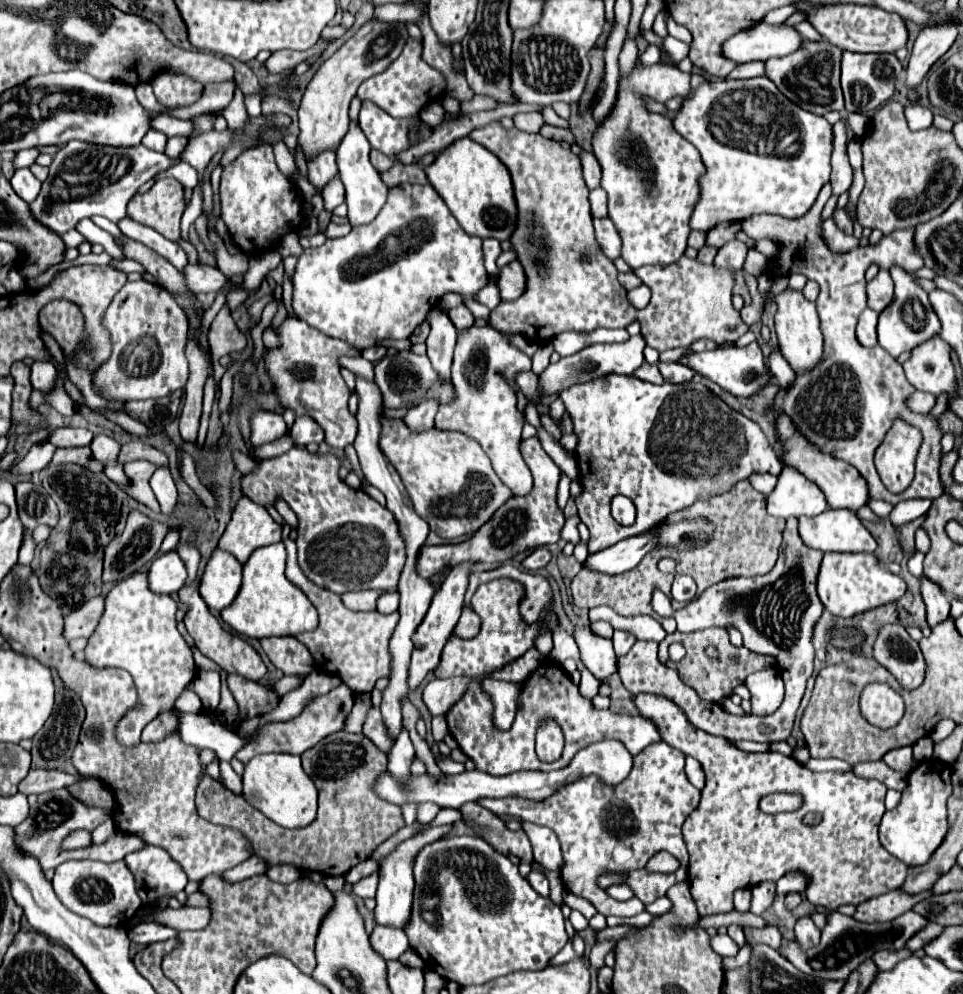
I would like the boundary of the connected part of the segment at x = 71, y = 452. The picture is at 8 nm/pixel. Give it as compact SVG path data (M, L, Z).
M58 448L52 464L78 464L88 470L100 472L100 462L92 456L90 448Z

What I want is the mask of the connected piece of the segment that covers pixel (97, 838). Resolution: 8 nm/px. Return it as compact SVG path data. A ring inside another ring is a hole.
M106 820L106 822L102 822L94 832L92 832L92 844L102 844L108 836L112 836L116 832L116 828L114 828L114 822L112 820Z

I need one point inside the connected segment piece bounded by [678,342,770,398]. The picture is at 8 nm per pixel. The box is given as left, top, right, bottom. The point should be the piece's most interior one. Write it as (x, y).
(741, 371)

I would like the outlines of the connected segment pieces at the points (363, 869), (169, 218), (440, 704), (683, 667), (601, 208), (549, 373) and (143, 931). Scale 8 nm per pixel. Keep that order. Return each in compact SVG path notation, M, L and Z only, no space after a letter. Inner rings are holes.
M366 860L366 862L358 864L356 868L352 868L352 872L350 872L350 874L346 874L344 878L346 878L346 880L362 880L362 878L366 878L366 876L374 874L374 872L376 872L376 868L378 868L378 864L376 864L374 860Z
M174 178L158 180L150 194L136 194L128 204L128 216L154 226L164 238L180 240L180 216L184 210L182 184Z
M462 676L462 678L436 678L436 680L432 680L424 688L422 695L428 710L432 712L432 716L448 712L448 708L454 704L454 700L458 700L466 692L470 682L474 682L474 680L466 680L466 676Z
M708 628L708 630L692 632L692 634L682 634L682 632L676 630L674 634L668 634L660 642L660 662L666 664L668 668L676 670L678 676L690 688L694 688L702 700L708 700L708 702L720 702L720 700L728 698L732 694L732 688L738 686L738 684L742 684L748 674L752 674L756 670L764 670L764 668L772 668L774 666L774 658L770 658L770 656L762 656L762 654L750 652L748 648L736 648L736 646L732 646L732 642L728 640L728 632L722 630L722 628ZM672 642L682 642L686 646L686 656L680 662L672 662L670 656L668 656L668 646ZM708 644L712 644L712 646L716 646L720 650L720 658L718 660L710 660L704 654L704 648Z
M594 188L590 190L590 206L592 206L592 216L606 216L606 192L604 188Z
M638 334L638 336L632 336L624 344L594 344L594 346L584 348L578 354L560 358L560 362L550 364L542 374L538 374L540 400L544 396L558 396L562 390L566 390L566 388L570 388L574 384L582 384L582 382L588 382L588 380L594 380L594 378L602 378L602 376L608 376L608 374L630 376L644 362L644 358L642 358L644 346L646 346L646 342L644 342L642 334Z
M140 924L138 928L134 928L134 932L128 932L128 938L134 944L150 946L152 942L162 942L162 940L168 940L168 938L172 938L176 934L178 934L176 930L166 928L162 924Z

